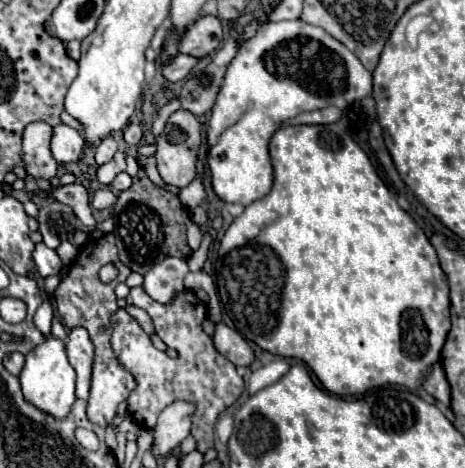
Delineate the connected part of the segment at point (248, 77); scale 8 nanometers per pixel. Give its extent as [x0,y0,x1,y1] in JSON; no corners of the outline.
[206,19,372,205]

